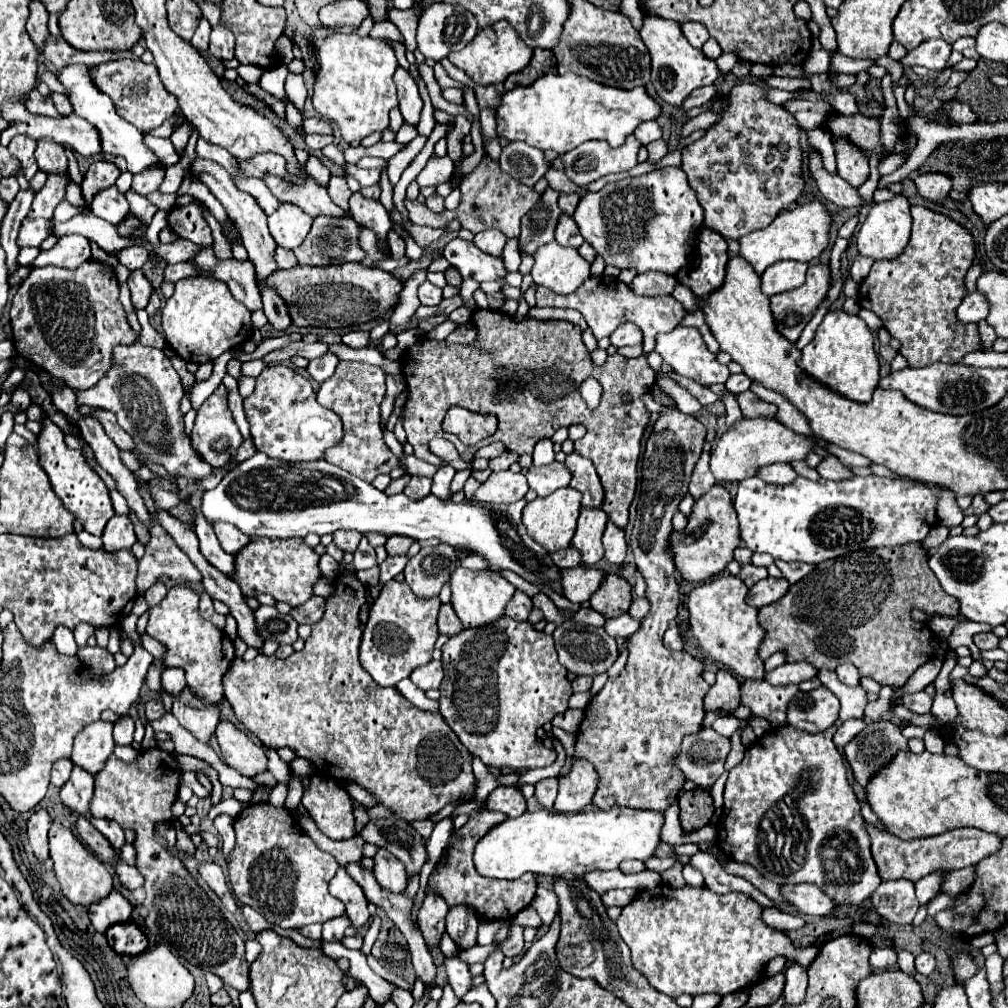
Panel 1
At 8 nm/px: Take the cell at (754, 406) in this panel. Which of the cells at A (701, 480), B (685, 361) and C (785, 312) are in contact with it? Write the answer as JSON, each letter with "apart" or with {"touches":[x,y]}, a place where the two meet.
{"A":"apart","B":"apart","C":"apart"}

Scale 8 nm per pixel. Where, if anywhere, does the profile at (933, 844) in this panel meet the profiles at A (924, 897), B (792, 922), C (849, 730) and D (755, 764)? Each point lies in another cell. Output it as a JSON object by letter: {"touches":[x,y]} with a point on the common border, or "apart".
{"A":{"touches":[932,871]},"B":"apart","C":"apart","D":{"touches":[871,850]}}

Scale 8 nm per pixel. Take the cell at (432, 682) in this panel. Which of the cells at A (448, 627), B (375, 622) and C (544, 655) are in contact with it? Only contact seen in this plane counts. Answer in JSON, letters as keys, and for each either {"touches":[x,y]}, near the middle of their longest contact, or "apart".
{"A":"apart","B":{"touches":[419,666]},"C":{"touches":[443,673]}}

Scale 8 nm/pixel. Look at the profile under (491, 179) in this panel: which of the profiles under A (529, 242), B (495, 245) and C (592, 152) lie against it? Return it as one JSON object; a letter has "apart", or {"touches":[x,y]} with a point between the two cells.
{"A":{"touches":[525,214]},"B":{"touches":[495,229]},"C":"apart"}

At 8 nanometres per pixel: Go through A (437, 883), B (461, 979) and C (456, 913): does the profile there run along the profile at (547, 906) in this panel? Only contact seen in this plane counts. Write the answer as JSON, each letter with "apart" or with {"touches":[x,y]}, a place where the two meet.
{"A":{"touches":[535,895]},"B":"apart","C":"apart"}

